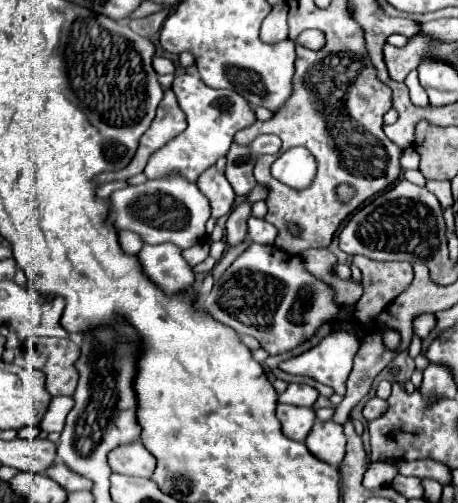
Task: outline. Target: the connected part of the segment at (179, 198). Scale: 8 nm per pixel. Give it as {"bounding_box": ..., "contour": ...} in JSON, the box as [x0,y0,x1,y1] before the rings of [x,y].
{"bounding_box":[110,172,210,250],"contour":[[[178,172],[166,174],[158,180],[148,180],[140,186],[128,186],[116,190],[110,196],[110,226],[120,230],[136,232],[144,244],[176,244],[180,250],[200,244],[206,236],[206,220],[210,218],[208,198],[198,190],[194,182],[188,182]]]}

